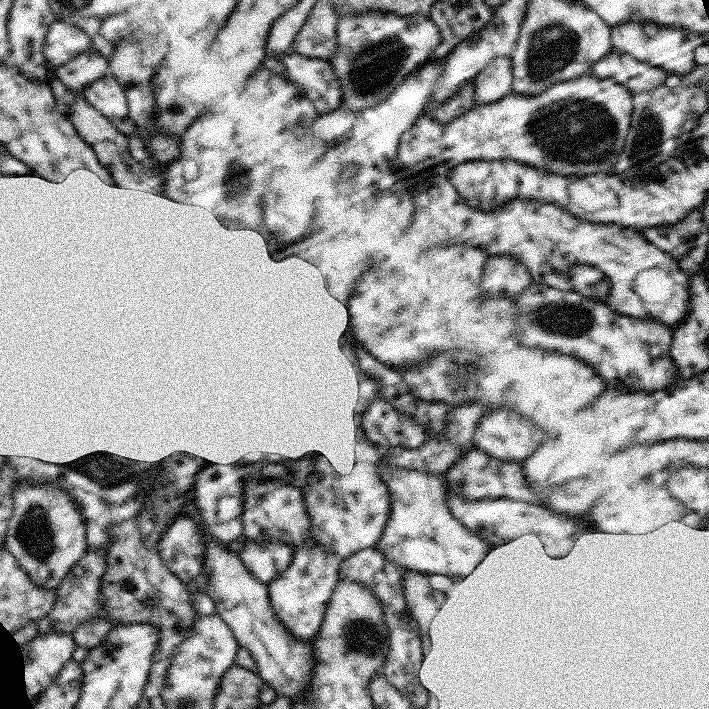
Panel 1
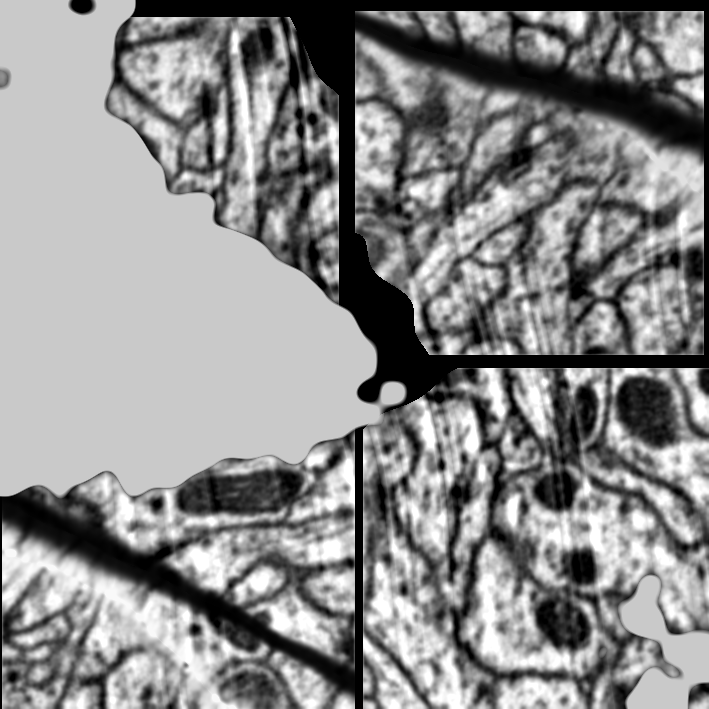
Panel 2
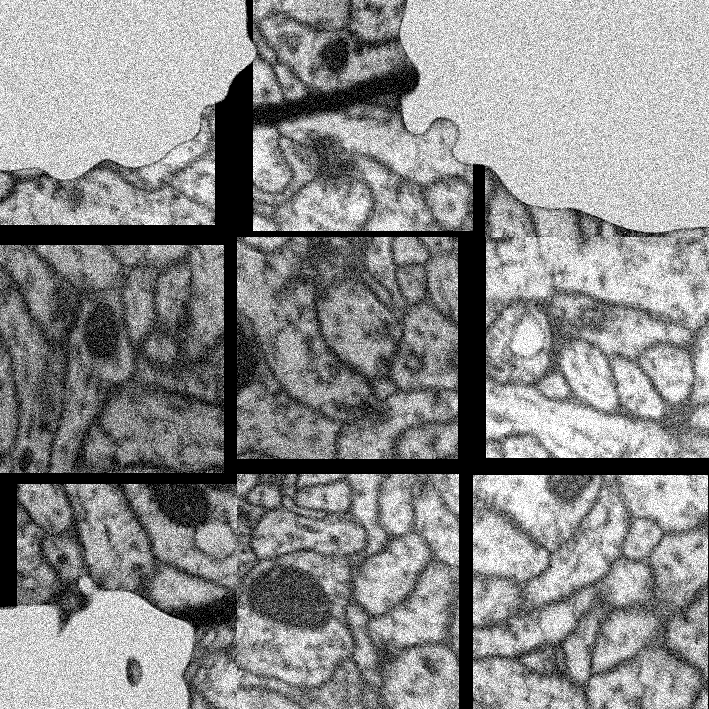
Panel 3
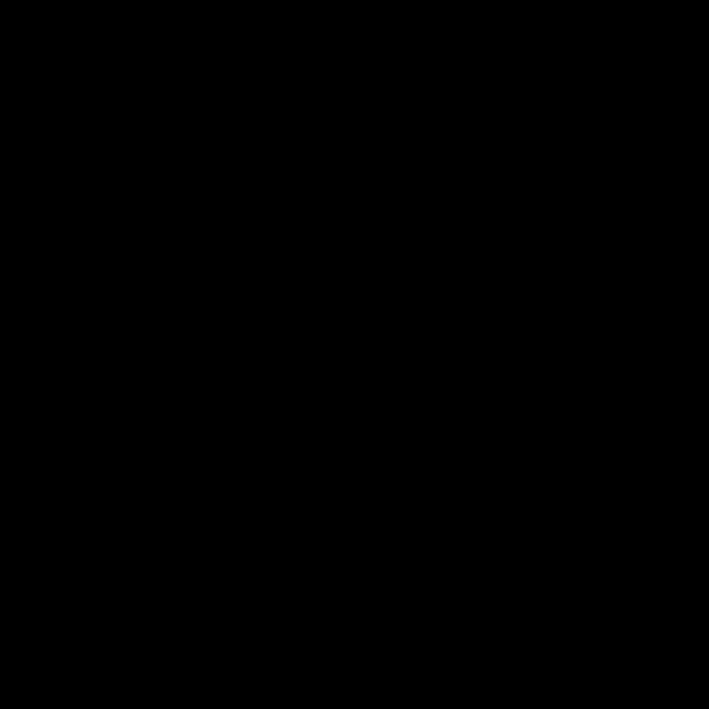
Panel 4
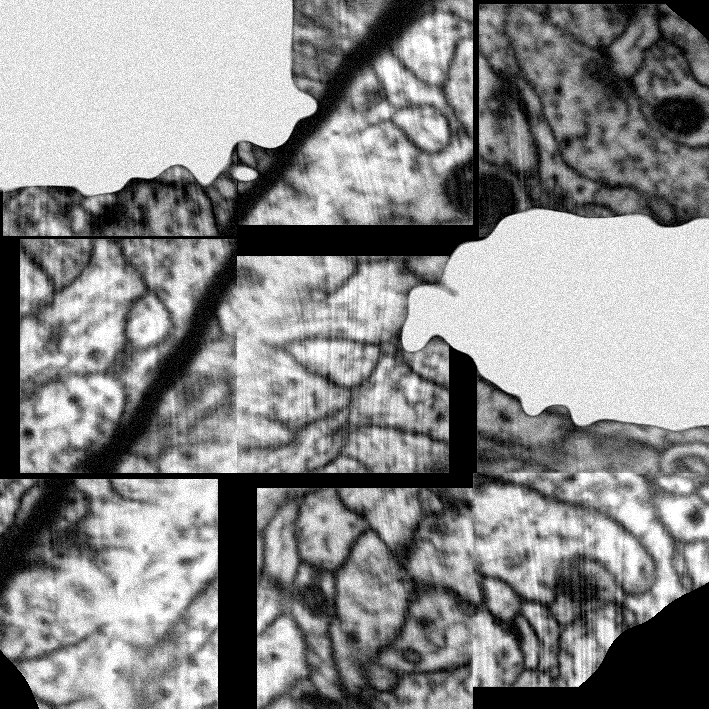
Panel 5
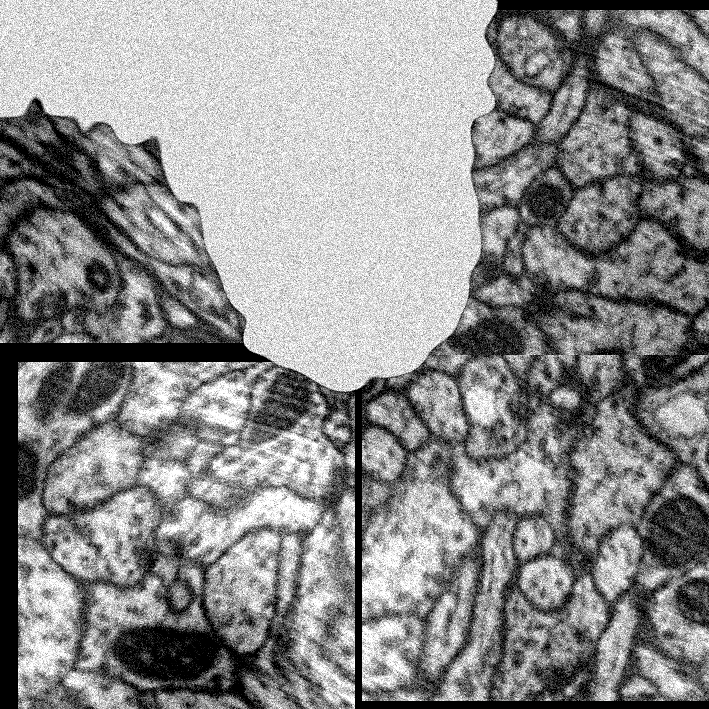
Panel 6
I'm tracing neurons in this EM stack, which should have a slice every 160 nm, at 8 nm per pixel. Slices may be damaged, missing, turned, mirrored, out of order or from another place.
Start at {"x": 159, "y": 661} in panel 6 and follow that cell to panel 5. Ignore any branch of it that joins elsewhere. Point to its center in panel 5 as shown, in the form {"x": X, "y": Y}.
{"x": 386, "y": 172}

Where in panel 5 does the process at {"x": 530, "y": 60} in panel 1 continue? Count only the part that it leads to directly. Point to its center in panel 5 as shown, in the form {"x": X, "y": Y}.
{"x": 190, "y": 562}

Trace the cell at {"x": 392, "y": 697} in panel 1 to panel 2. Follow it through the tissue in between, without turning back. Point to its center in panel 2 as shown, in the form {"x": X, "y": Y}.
{"x": 500, "y": 246}

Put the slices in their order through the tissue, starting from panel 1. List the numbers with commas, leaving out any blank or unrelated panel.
1, 2, 3, 5, 6

